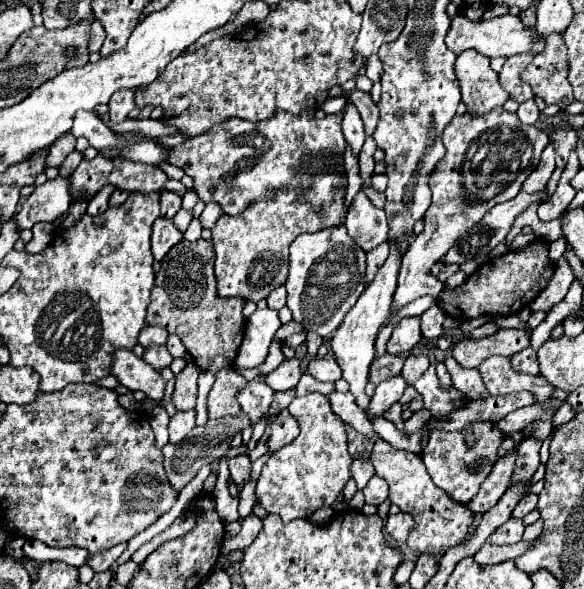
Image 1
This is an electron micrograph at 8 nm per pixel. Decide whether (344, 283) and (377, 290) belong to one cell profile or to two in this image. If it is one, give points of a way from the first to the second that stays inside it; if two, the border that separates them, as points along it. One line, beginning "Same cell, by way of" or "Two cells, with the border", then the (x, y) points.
Two cells, with the border (330, 337), (337, 330), (342, 319), (353, 308), (355, 302), (357, 302), (359, 296), (363, 294), (368, 285)

